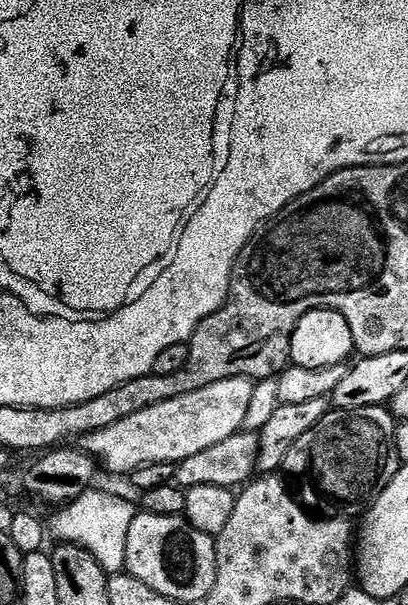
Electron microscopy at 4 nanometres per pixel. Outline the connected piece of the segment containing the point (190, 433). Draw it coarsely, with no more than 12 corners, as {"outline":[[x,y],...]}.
{"outline":[[235,376],[84,437],[127,477],[243,429],[253,381]]}

